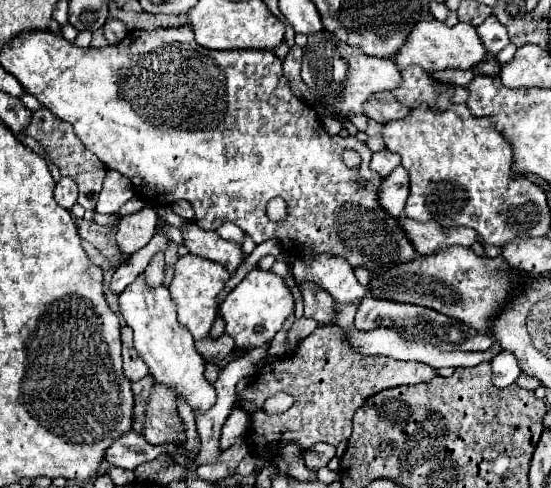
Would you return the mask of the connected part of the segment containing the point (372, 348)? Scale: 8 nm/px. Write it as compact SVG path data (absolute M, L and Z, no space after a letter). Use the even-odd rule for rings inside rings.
M336 302L334 304L334 312L336 312L336 322L342 330L344 330L344 340L350 344L350 348L354 348L358 354L366 354L366 356L390 356L390 358L396 358L396 360L414 360L414 362L432 362L434 368L442 368L442 366L476 366L480 362L490 362L502 348L492 348L488 352L442 352L442 350L436 350L434 346L430 344L424 344L424 342L412 342L412 340L406 340L402 338L400 334L396 334L394 330L392 332L386 332L386 330L370 330L370 332L364 332L364 330L358 330L354 326L354 314L358 310L358 302L348 302L348 304L340 304Z

